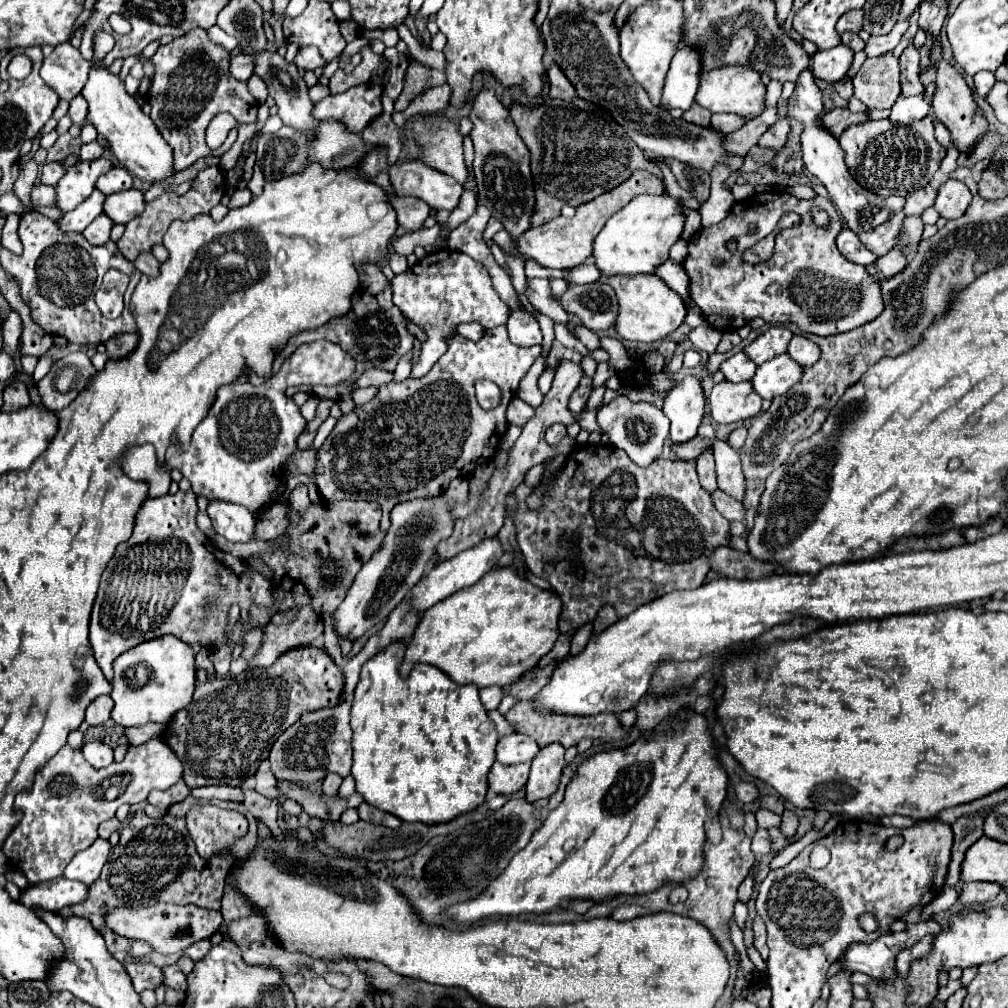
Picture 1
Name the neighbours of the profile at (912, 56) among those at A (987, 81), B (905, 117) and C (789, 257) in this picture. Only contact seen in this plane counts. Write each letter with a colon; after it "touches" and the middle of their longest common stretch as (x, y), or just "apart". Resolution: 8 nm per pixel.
A: apart
B: touches (911, 95)
C: apart

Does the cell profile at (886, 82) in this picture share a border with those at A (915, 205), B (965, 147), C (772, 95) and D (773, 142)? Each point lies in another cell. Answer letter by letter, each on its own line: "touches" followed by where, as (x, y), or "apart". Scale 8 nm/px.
A: apart
B: apart
C: apart
D: apart

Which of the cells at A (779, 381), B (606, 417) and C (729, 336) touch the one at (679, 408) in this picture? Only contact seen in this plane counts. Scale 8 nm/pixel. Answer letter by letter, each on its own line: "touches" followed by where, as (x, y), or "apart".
A: apart
B: touches (668, 423)
C: apart

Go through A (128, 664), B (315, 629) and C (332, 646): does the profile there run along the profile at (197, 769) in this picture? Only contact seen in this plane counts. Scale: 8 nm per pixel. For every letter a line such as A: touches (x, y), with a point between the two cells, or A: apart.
A: touches (185, 706)
B: touches (287, 651)
C: touches (331, 658)

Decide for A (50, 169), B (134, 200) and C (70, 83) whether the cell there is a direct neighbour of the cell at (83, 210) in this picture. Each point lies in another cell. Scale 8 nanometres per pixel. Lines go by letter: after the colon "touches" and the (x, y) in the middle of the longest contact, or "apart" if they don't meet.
A: apart
B: touches (103, 204)
C: apart

